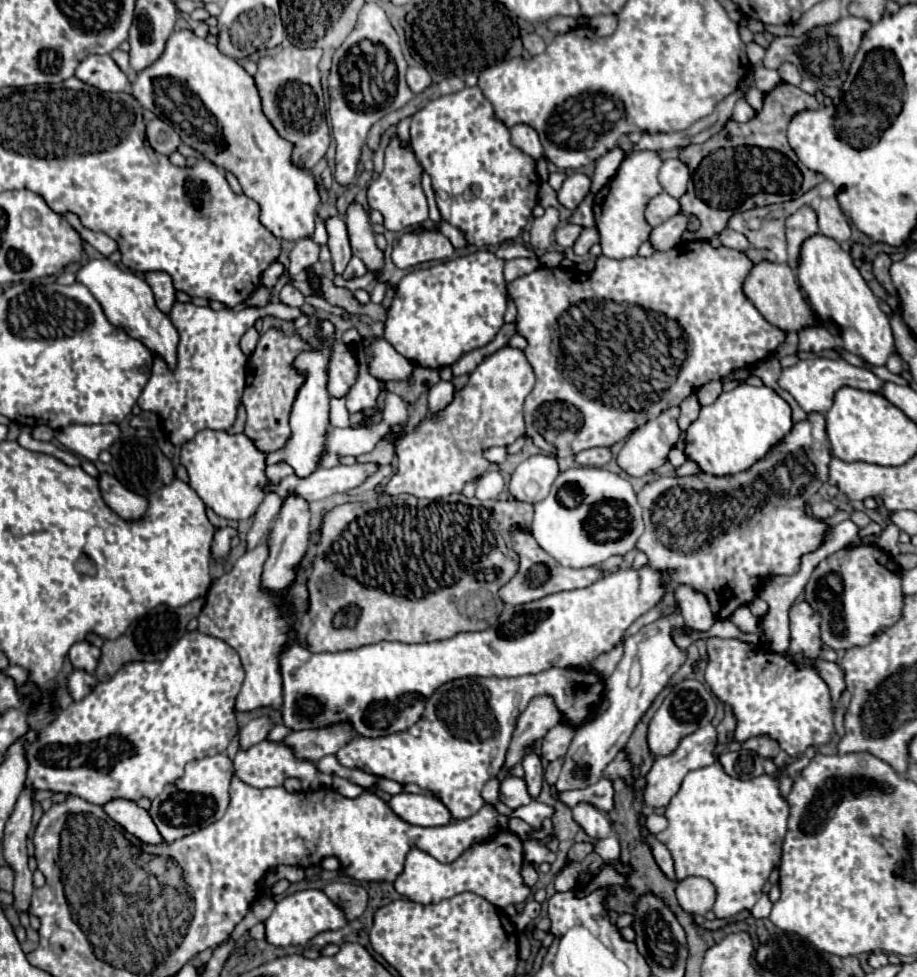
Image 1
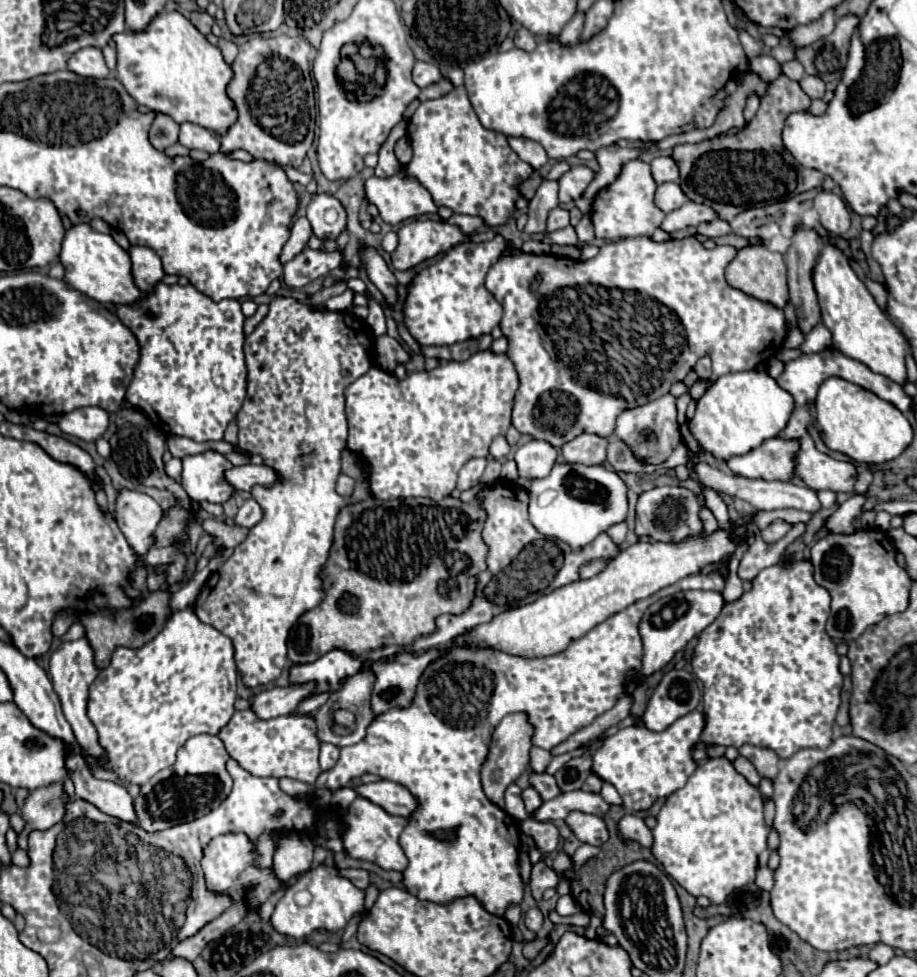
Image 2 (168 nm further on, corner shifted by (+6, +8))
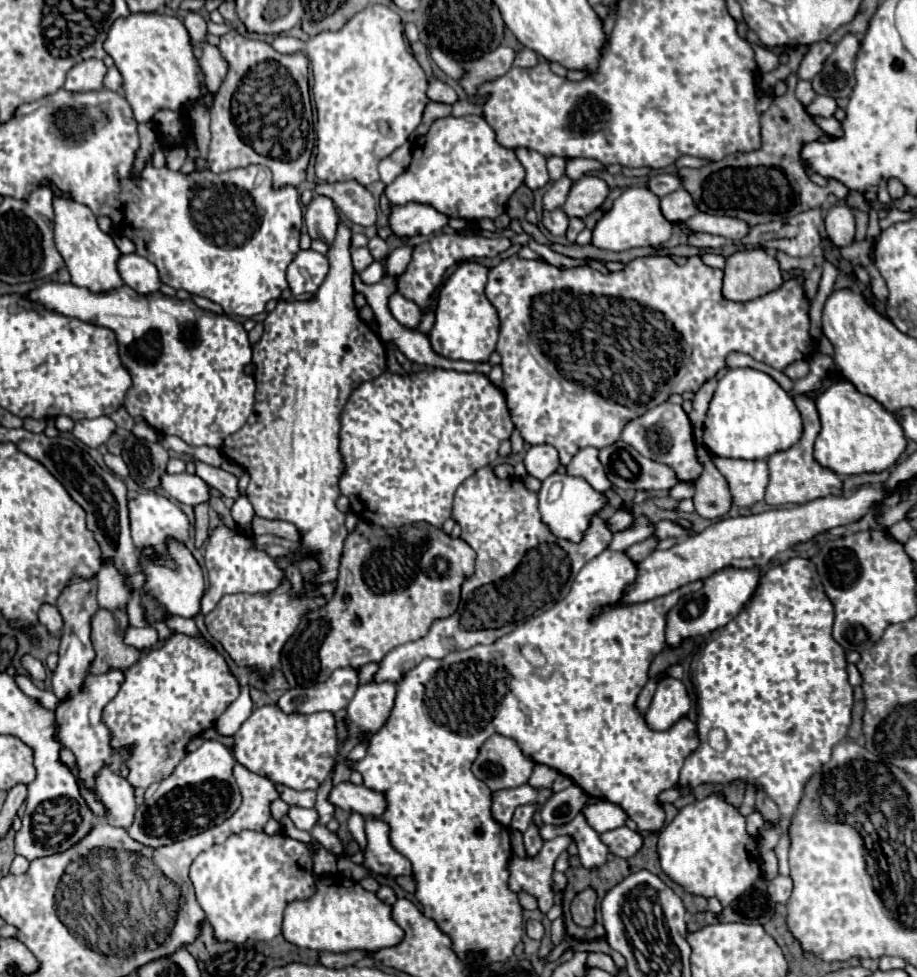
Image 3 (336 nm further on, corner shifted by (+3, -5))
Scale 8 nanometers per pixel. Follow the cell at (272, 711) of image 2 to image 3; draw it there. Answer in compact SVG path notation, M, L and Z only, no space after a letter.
M342 667L334 671L324 683L306 689L302 687L290 689L280 697L278 707L282 707L282 711L298 711L298 713L316 713L316 711L336 713L340 709L346 709L346 705L352 701L358 689L358 673L360 669Z

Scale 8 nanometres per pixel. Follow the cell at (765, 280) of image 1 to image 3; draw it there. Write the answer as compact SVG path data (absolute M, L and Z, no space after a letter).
M764 249L736 251L726 259L722 293L730 301L752 301L782 285L778 261Z

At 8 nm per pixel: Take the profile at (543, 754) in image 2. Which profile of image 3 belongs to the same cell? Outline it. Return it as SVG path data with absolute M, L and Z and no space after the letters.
M536 765L536 767L534 767L534 773L532 773L530 781L528 781L528 785L534 787L534 789L550 789L556 777L558 777L558 773L556 773L552 767Z

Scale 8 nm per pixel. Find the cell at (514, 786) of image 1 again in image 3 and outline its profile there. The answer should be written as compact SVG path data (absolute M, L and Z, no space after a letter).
M528 803L528 805L520 805L516 811L514 811L514 819L512 819L512 825L514 829L518 831L526 831L528 825L534 821L534 813L540 809L542 805L540 803Z

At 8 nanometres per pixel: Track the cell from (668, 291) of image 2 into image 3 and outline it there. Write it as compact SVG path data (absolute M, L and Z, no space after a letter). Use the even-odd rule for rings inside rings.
M512 255L512 257L508 257L508 259L504 259L500 265L496 265L494 269L490 269L490 275L488 275L488 283L486 283L486 297L490 299L490 303L496 307L496 313L498 313L498 319L500 319L500 339L498 339L498 347L496 347L496 351L500 353L500 357L502 357L502 371L504 371L504 383L502 383L502 391L504 391L504 395L506 395L506 401L508 401L508 409L510 409L510 413L512 413L512 421L514 421L514 425L520 429L520 433L522 433L522 437L524 437L524 441L528 441L530 445L538 445L538 443L550 443L550 445L554 445L556 449L558 449L558 453L560 453L560 463L562 465L568 465L570 463L570 459L578 453L578 449L584 449L584 447L596 447L596 449L602 449L602 447L608 447L610 443L616 443L618 439L620 439L620 433L622 433L622 429L624 429L624 425L630 421L630 419L636 419L638 415L644 415L646 411L650 411L652 407L656 407L656 405L660 405L660 403L664 403L672 393L686 393L686 391L690 391L690 393L696 393L706 381L710 381L712 377L716 377L716 373L720 371L720 369L724 369L724 367L728 367L726 365L726 355L728 353L732 353L732 351L738 351L738 353L746 353L746 355L750 355L752 359L756 359L756 361L762 361L762 363L766 363L766 365L770 365L770 367L774 367L774 369L786 369L790 363L794 363L794 361L800 361L800 359L810 359L814 353L816 353L816 341L810 337L810 317L808 317L808 309L810 309L810 299L806 297L806 289L804 289L804 281L802 281L802 271L790 271L792 273L792 279L788 279L788 281L784 281L778 289L774 289L774 291L770 291L770 293L766 293L766 295L762 295L762 297L758 297L758 299L752 299L752 301L748 301L748 303L734 303L734 301L728 301L728 299L724 299L724 295L722 295L722 291L720 291L720 287L722 287L722 271L720 269L712 269L712 267L708 267L708 265L704 265L702 263L702 259L700 257L690 257L688 259L688 263L686 265L676 265L670 257L638 257L638 259L634 259L634 261L630 261L628 265L626 265L626 269L624 271L618 271L618 273L610 273L610 275L602 275L600 271L596 271L596 269L592 269L590 265L584 265L584 267L574 267L574 269L558 269L558 267L554 267L554 265L550 265L550 263L546 263L546 261L516 261L516 255ZM570 291L574 293L574 295L582 295L582 303L586 303L586 309L572 309L572 301L570 301ZM528 327L532 327L532 329L540 329L540 335L538 335L538 349L540 349L540 353L546 357L546 363L552 363L554 365L554 373L550 373L546 367L542 367L542 371L546 373L546 375L538 375L538 373L532 373L532 353L530 353L530 347L528 347L528 343L530 343L530 331L528 331Z

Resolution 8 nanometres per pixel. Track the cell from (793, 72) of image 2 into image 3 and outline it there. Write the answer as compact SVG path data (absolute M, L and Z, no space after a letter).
M800 81L798 87L796 87L796 99L798 99L804 107L808 107L808 105L814 101L814 97L816 97L816 93L814 93L810 81Z

